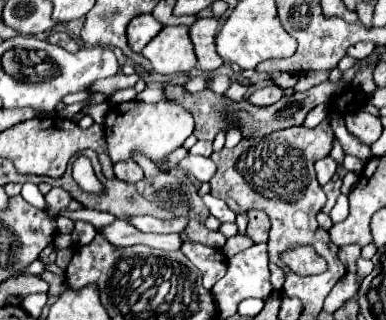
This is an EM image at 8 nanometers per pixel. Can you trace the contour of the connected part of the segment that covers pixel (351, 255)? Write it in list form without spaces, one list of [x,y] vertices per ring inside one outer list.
[[[358,244],[342,246],[338,256],[340,256],[340,262],[346,266],[348,272],[356,272],[356,260],[360,258],[360,246]]]

